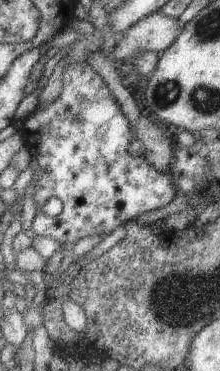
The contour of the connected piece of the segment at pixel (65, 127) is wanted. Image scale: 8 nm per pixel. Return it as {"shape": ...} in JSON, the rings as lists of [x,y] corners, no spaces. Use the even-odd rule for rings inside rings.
{"shape":[[[72,61],[63,68],[61,82],[58,96],[47,107],[36,106],[33,112],[18,119],[21,120],[21,125],[18,125],[16,130],[29,152],[28,166],[32,166],[33,174],[29,185],[34,186],[32,200],[35,204],[35,217],[31,221],[31,228],[36,235],[53,238],[60,244],[75,243],[84,236],[109,234],[117,226],[124,226],[127,221],[143,212],[170,204],[177,194],[170,174],[152,168],[144,154],[136,157],[126,152],[134,136],[130,134],[125,114],[98,72],[86,61]],[[48,198],[61,200],[62,210],[55,217],[41,213],[42,205]]]}

